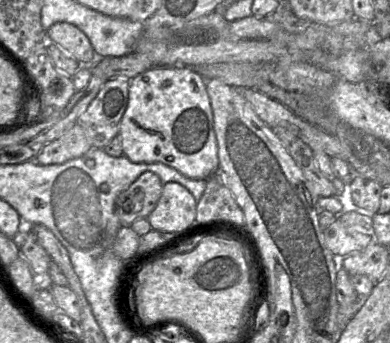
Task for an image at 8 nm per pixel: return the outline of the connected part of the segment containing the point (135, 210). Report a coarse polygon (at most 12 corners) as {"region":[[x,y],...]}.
{"region":[[142,173],[115,199],[122,225],[147,218],[163,183]]}

